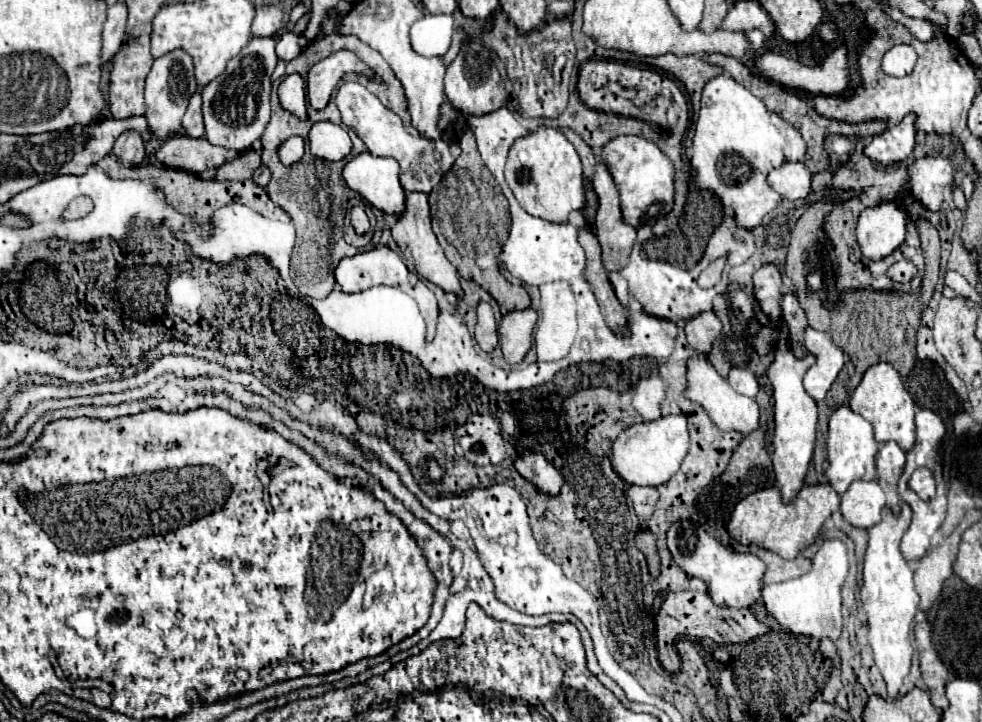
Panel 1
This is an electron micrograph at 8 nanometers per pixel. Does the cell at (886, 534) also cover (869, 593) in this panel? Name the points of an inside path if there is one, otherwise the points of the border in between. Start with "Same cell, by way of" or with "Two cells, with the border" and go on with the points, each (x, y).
Same cell, by way of (880, 552)

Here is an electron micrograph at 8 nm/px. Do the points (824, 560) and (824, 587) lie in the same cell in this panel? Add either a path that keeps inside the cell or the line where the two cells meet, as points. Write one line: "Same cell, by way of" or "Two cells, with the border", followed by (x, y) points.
Same cell, by way of (825, 574)

